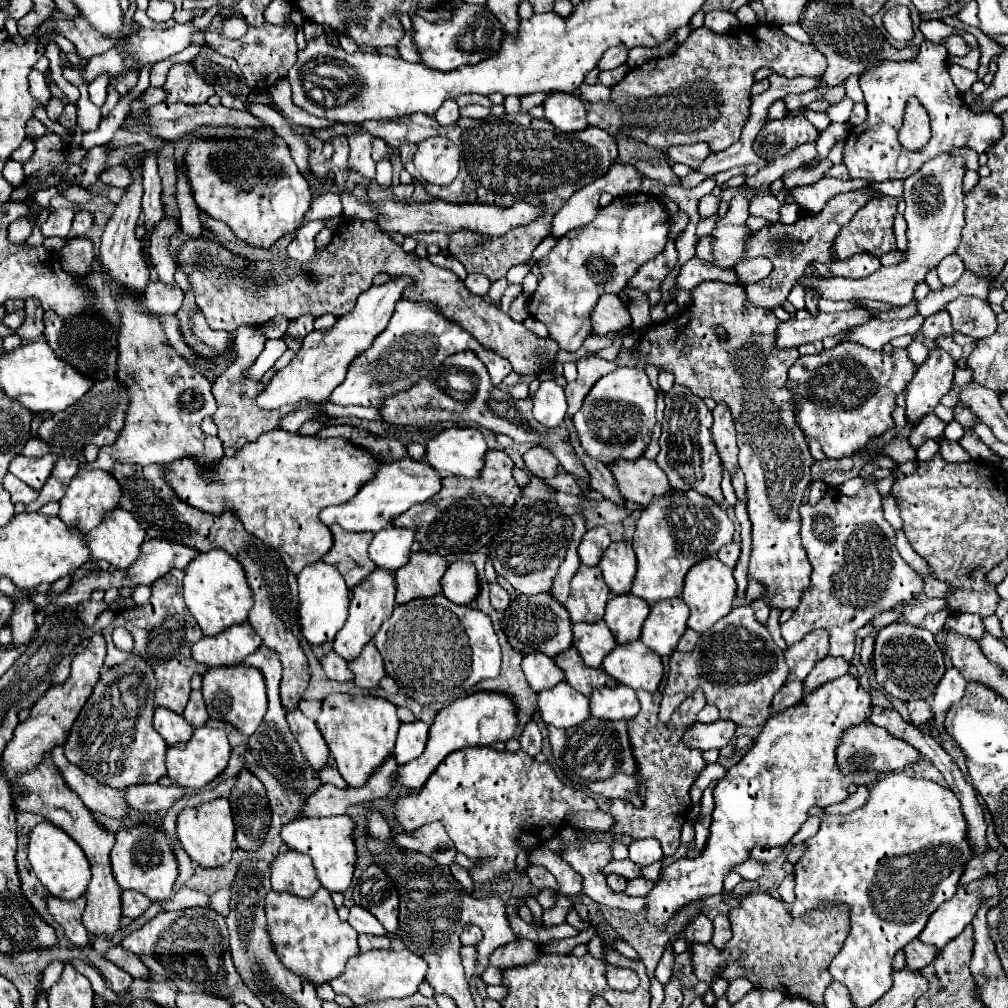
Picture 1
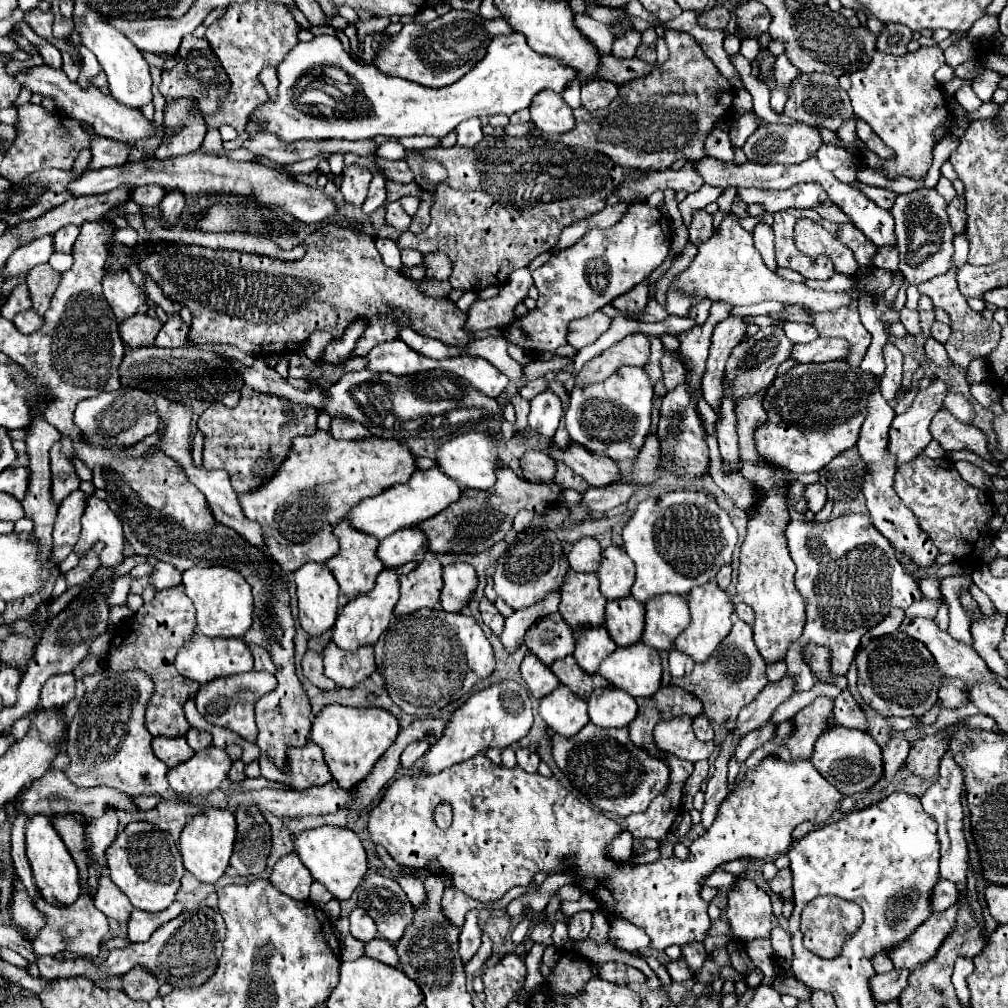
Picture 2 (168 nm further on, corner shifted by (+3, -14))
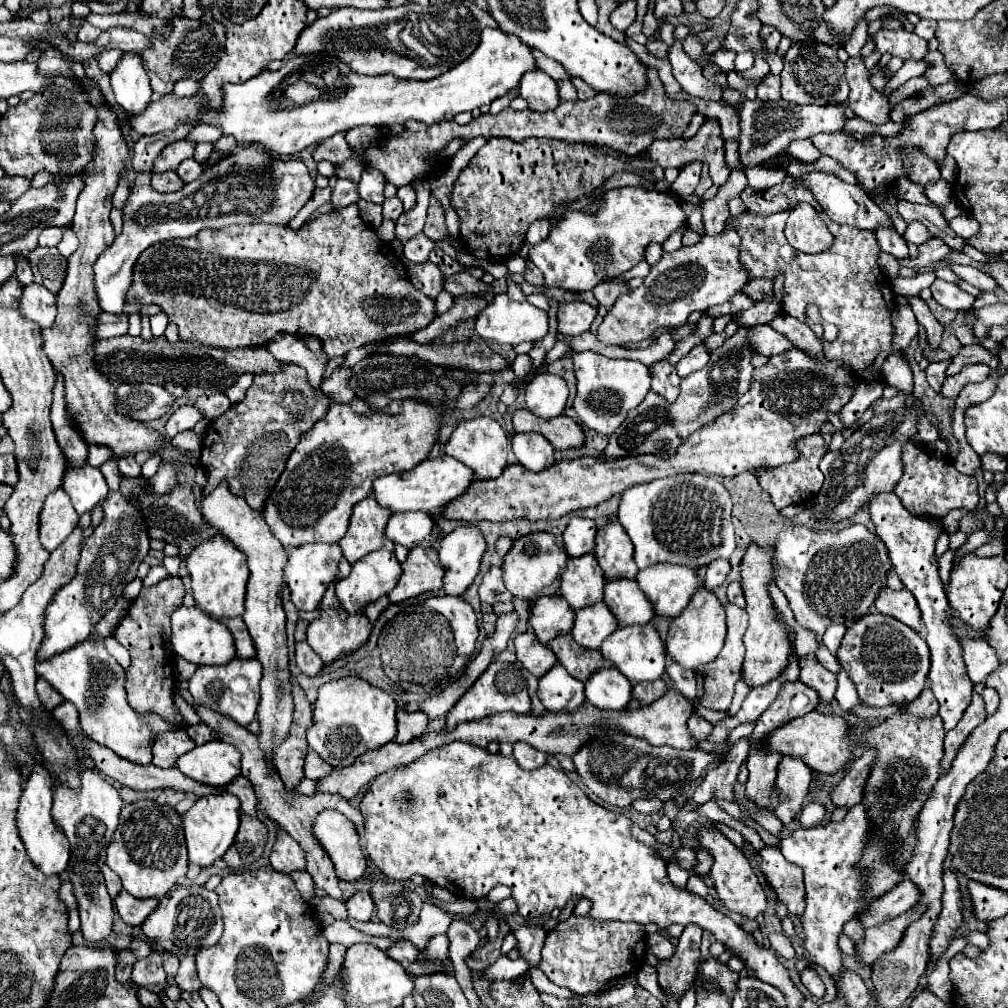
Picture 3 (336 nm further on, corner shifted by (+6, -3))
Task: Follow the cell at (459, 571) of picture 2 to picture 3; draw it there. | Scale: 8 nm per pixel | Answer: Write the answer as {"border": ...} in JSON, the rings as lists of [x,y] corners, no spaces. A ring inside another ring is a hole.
{"border":[[[465,525],[445,535],[439,543],[439,559],[445,569],[443,589],[447,595],[463,595],[479,573],[485,539],[475,525]]]}

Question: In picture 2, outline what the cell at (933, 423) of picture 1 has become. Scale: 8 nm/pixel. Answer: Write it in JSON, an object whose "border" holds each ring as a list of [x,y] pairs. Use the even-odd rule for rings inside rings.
{"border":[[[940,410],[932,424],[930,424],[930,432],[932,438],[940,442],[940,446],[944,450],[970,450],[982,458],[990,456],[990,448],[986,444],[984,434],[970,426],[970,424],[962,424],[956,418],[952,418],[952,414],[946,414],[946,410]]]}

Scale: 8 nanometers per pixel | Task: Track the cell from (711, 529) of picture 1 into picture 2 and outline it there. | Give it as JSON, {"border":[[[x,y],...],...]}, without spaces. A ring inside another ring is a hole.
{"border":[[[692,490],[662,492],[658,496],[646,498],[636,506],[632,518],[624,526],[622,536],[624,536],[624,548],[636,564],[636,582],[632,586],[632,596],[640,602],[646,602],[652,596],[666,592],[686,596],[694,586],[702,586],[714,580],[718,570],[724,564],[732,562],[732,552],[738,542],[738,534],[734,524],[730,522],[730,516],[716,504],[716,500],[706,492],[692,492]]]}

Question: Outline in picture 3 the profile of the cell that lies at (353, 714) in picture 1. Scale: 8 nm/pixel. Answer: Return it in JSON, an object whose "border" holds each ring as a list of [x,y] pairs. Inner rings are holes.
{"border":[[[347,677],[319,687],[313,709],[313,725],[307,729],[309,749],[333,767],[347,767],[369,749],[379,749],[393,741],[397,733],[397,703],[389,693],[363,679]]]}

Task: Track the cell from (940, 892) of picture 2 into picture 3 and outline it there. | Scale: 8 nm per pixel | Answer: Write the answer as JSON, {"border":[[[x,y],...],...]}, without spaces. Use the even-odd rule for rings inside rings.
{"border":[[[903,879],[891,891],[887,891],[881,899],[877,899],[871,905],[871,911],[867,911],[867,915],[863,915],[863,919],[859,921],[863,929],[873,927],[875,923],[883,923],[885,917],[895,917],[917,907],[919,901],[921,901],[921,889],[911,879]]]}

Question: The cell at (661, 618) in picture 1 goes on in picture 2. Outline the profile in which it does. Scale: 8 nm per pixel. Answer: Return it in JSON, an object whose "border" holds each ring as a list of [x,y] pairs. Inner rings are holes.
{"border":[[[658,594],[646,602],[646,628],[642,642],[656,650],[670,650],[676,636],[690,624],[688,600],[678,594]]]}

